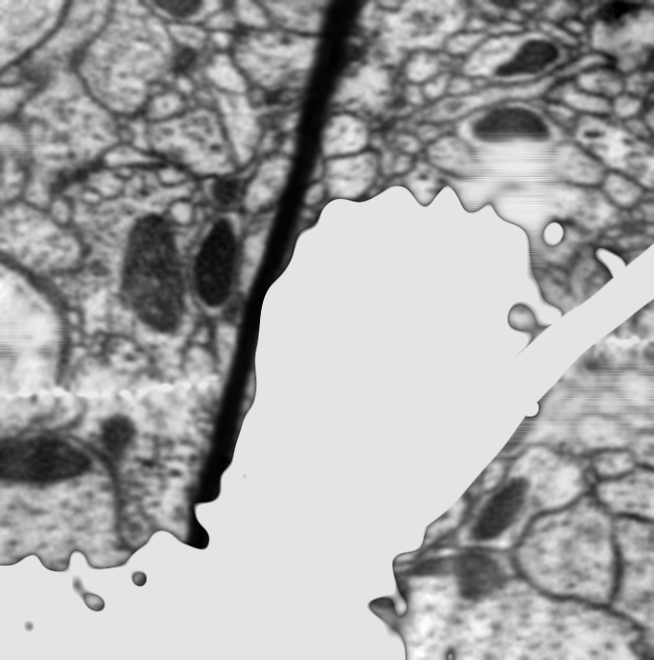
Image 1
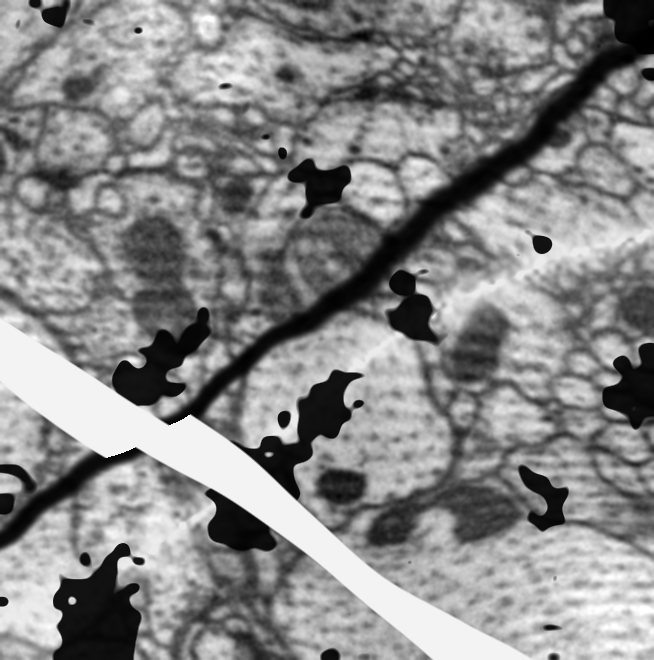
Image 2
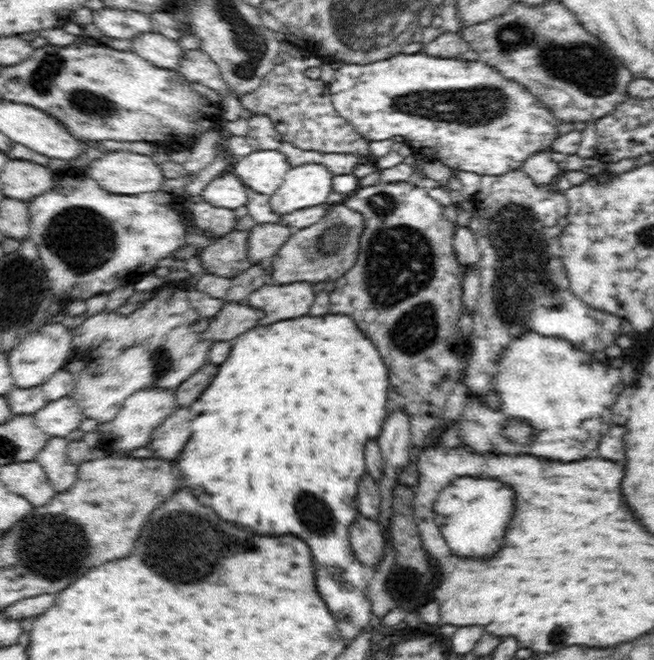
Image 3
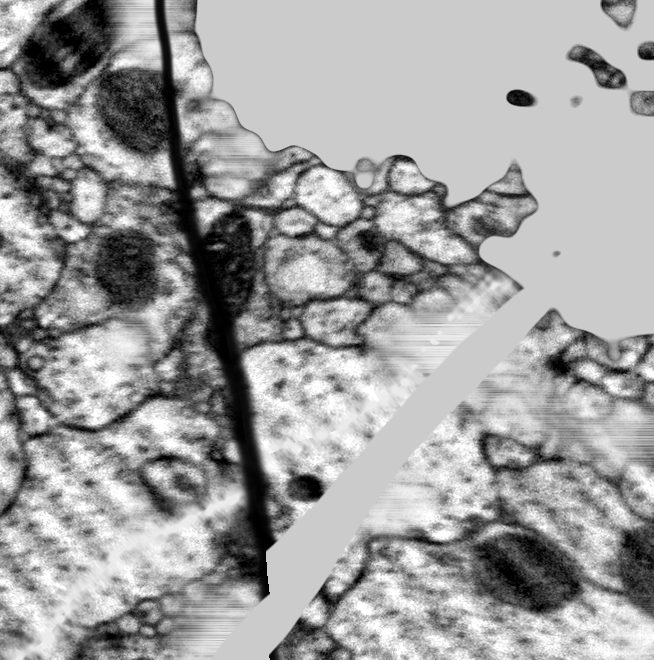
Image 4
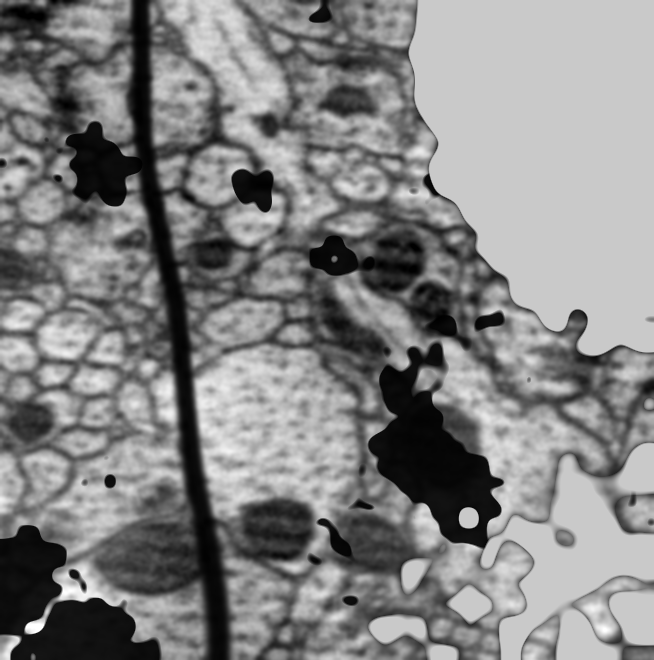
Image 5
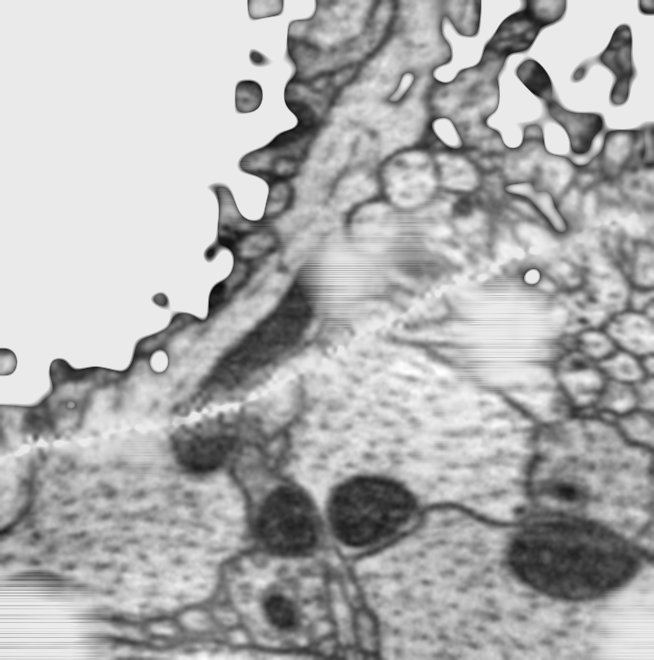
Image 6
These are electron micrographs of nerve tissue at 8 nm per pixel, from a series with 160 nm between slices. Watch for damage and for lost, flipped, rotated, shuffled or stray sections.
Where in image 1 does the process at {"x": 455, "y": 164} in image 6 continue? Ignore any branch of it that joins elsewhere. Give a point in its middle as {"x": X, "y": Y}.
{"x": 350, "y": 177}

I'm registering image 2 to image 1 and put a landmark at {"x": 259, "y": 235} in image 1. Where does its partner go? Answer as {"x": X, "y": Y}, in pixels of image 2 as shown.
{"x": 279, "y": 251}

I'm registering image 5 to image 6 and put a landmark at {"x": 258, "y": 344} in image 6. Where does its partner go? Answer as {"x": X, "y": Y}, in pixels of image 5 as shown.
{"x": 372, "y": 341}

